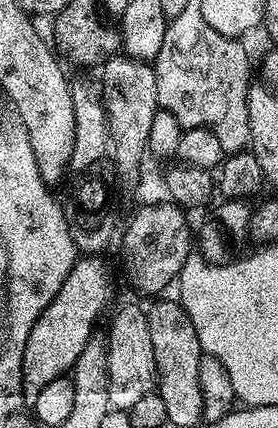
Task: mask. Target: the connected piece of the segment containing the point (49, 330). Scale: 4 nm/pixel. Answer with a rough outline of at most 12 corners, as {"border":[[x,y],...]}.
{"border":[[97,255],[79,257],[33,324],[22,400],[75,365],[108,300]]}

